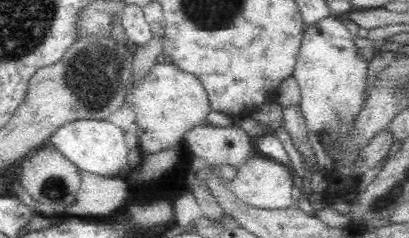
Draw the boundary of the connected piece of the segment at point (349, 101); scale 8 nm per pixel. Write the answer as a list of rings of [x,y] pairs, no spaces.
[[[328,16],[326,19],[316,21],[314,25],[306,27],[303,39],[293,70],[300,89],[301,111],[307,129],[322,131],[327,124],[338,124],[345,120],[356,120],[365,103],[364,93],[368,83],[369,64],[372,61],[362,58],[362,52],[354,45],[354,36],[346,30],[345,25],[337,16]]]

